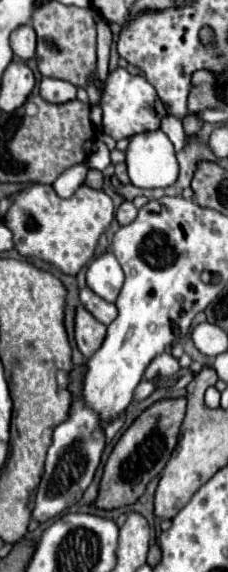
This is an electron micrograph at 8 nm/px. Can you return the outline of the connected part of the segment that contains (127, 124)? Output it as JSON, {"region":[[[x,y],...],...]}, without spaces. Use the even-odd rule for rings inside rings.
{"region":[[[118,67],[116,71],[108,73],[106,91],[102,95],[102,129],[112,139],[128,139],[136,133],[160,129],[160,121],[166,117],[166,107],[158,99],[154,87],[142,76],[131,75],[125,68]]]}

